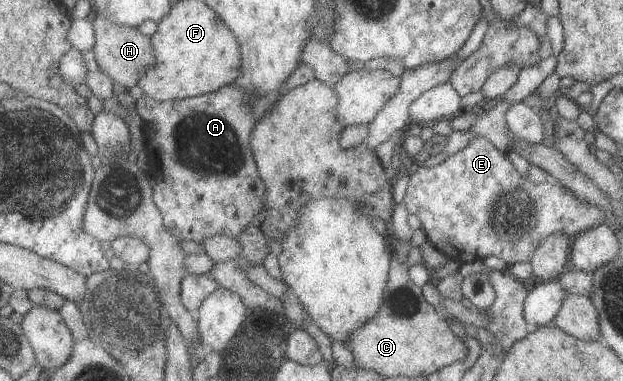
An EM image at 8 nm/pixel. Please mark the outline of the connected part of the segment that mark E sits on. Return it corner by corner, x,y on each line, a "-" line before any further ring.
474,135
464,150
451,155
445,162
433,167
422,165
411,177
406,199
410,212
421,219
429,239
449,258
461,264
484,260
491,255
504,259
509,266
529,262
546,237
562,234
573,243
580,233
607,223
602,207
578,200
559,181
550,180
541,185
533,185
533,181
529,183
515,169
506,153
499,150
491,139
480,135

